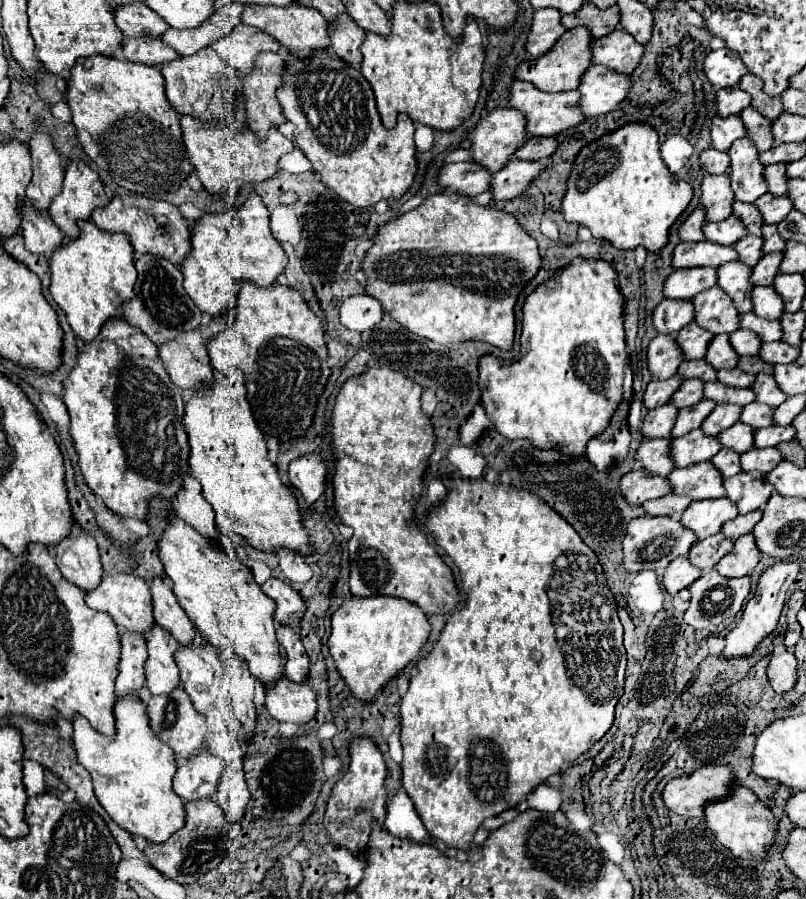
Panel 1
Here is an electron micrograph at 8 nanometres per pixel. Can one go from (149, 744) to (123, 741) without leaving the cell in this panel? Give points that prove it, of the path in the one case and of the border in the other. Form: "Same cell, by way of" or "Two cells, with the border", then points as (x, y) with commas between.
Same cell, by way of (146, 746)

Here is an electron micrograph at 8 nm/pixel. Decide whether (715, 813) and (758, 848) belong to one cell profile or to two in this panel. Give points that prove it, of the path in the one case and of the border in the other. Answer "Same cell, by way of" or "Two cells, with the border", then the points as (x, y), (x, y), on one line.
Same cell, by way of (736, 833)

